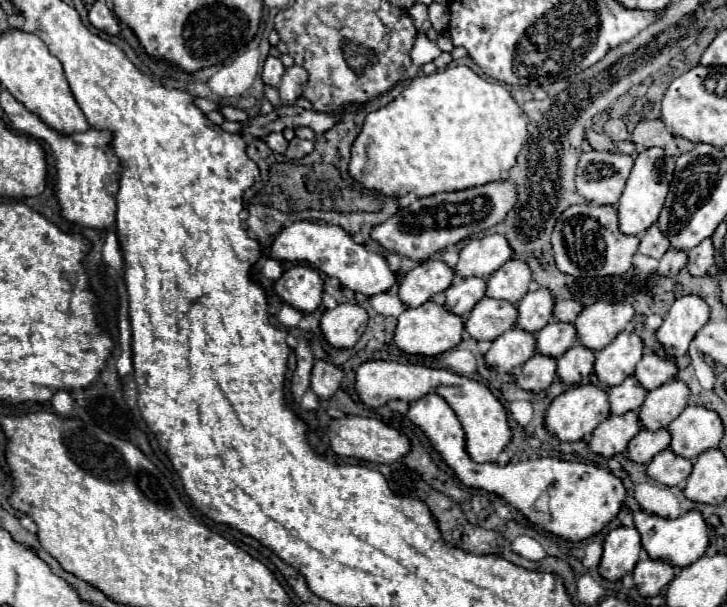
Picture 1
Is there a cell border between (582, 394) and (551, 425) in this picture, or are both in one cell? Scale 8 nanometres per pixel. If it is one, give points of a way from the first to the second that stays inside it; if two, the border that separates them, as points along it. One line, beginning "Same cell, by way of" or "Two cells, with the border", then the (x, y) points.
Same cell, by way of (567, 410)

